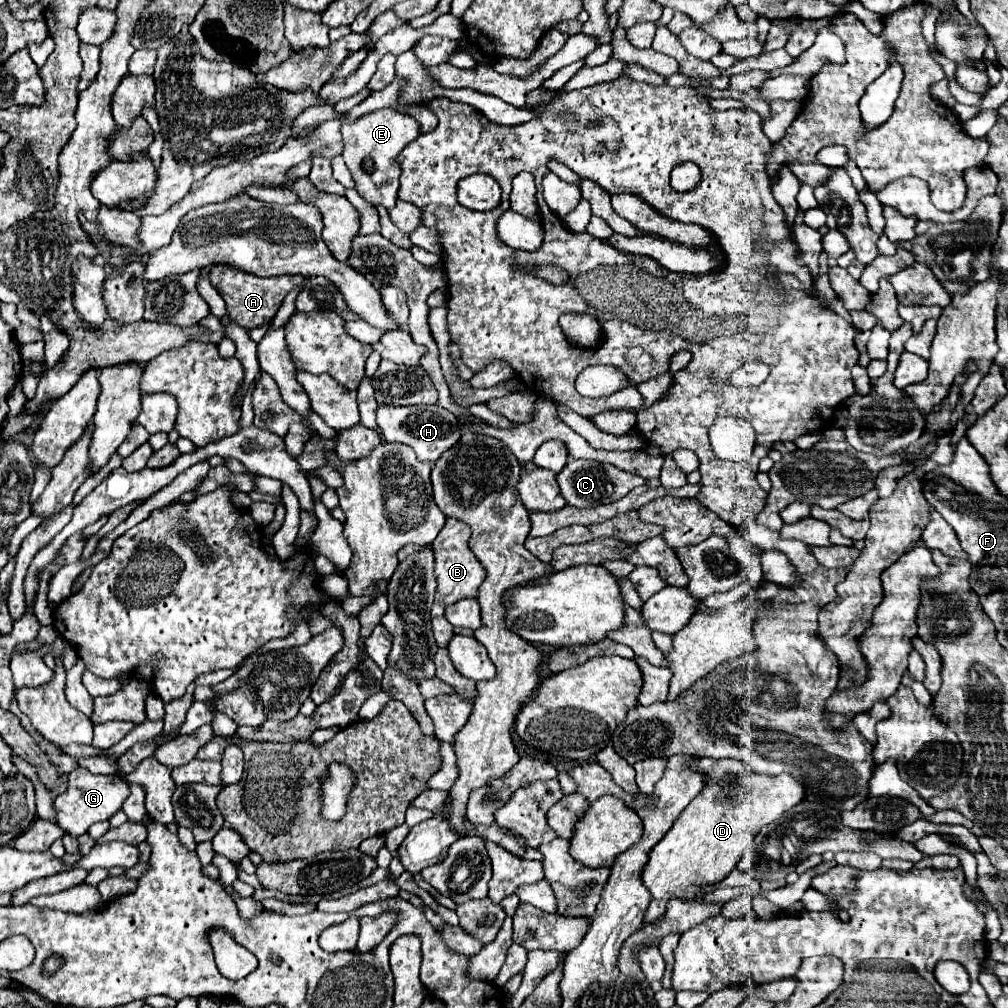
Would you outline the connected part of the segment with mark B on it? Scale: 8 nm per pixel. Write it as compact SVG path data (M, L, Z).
M446 519L444 529L438 533L438 537L432 543L434 557L436 557L436 583L438 583L434 605L432 605L432 617L444 615L444 607L454 601L460 601L464 597L476 597L480 583L486 579L484 567L468 549L468 539L470 539L470 527L462 525L462 521Z

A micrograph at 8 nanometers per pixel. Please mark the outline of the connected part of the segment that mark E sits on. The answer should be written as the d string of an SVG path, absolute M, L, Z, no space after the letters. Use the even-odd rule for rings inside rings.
M380 109L374 113L368 113L366 117L360 117L354 125L344 125L342 127L342 141L344 141L344 153L342 159L346 167L352 173L352 179L356 183L356 191L364 201L370 205L382 205L386 209L392 209L396 205L396 191L398 191L398 177L400 169L396 165L398 153L412 143L420 135L420 123L404 113L402 109ZM362 159L372 159L376 169L374 173L362 171Z

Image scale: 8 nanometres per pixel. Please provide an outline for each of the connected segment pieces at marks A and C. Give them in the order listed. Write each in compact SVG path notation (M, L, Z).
M214 265L210 271L210 283L226 301L230 321L244 329L256 329L270 323L286 293L298 287L302 283L302 277L254 277L250 273L230 269L228 265Z
M574 459L570 461L558 475L556 481L560 485L560 493L566 499L568 505L574 507L598 507L598 505L606 505L606 503L614 503L620 497L624 497L626 493L630 493L634 487L644 485L646 481L636 475L636 473L628 473L622 471L610 463L600 463L600 461L586 461L586 459Z

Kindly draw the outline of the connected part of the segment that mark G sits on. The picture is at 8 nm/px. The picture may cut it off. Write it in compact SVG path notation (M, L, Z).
M78 767L68 775L68 791L54 799L54 807L58 813L58 825L74 837L84 835L90 825L94 825L98 821L108 821L116 811L120 811L128 793L130 793L128 783L122 777L92 775L88 769Z

